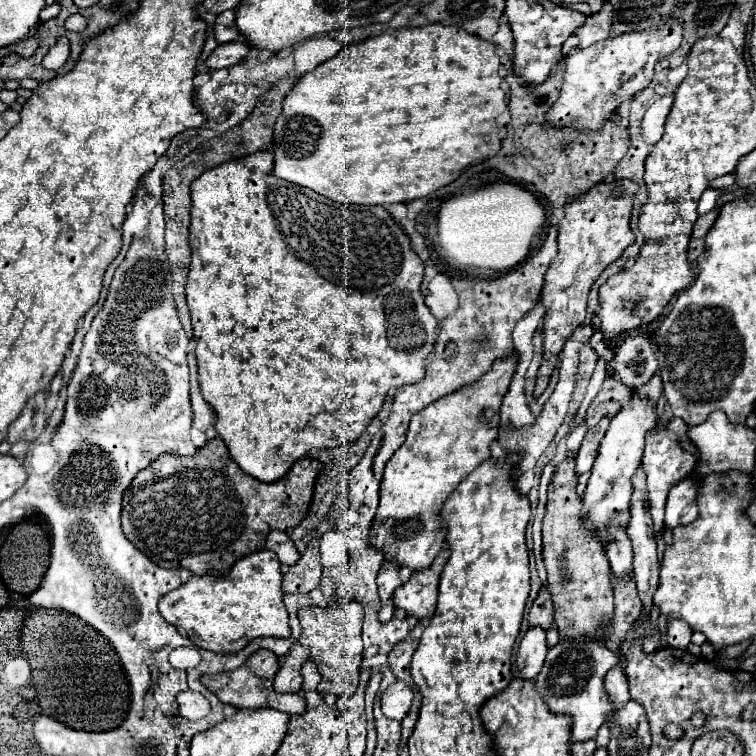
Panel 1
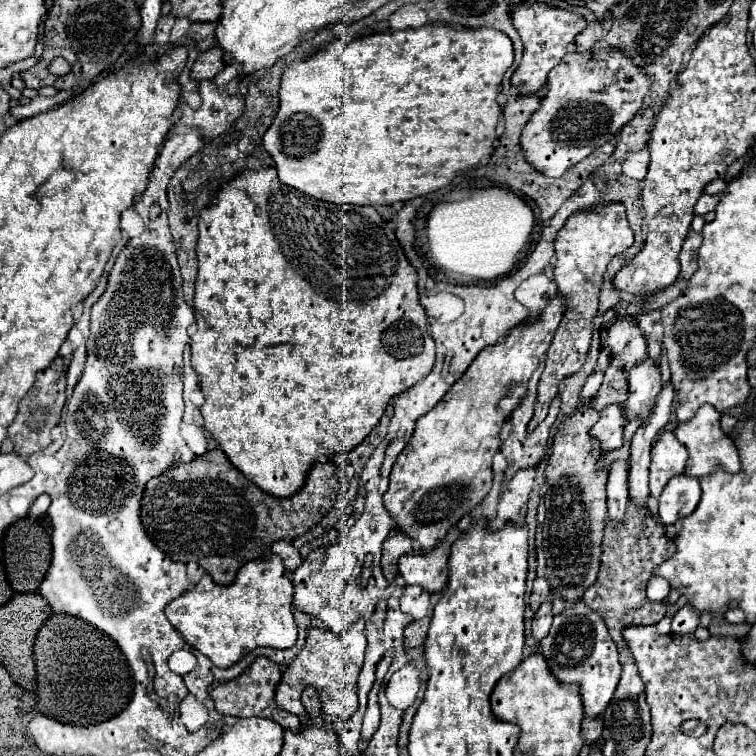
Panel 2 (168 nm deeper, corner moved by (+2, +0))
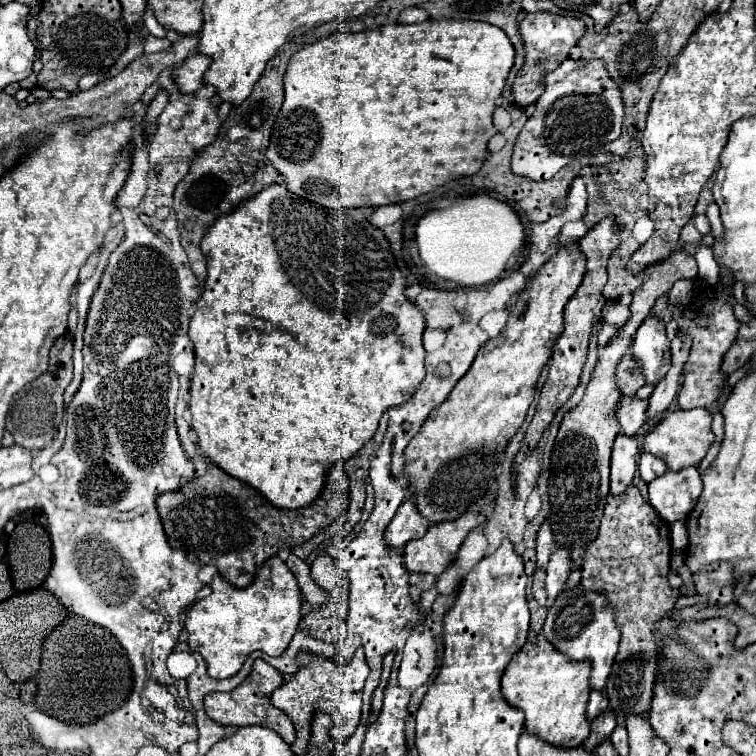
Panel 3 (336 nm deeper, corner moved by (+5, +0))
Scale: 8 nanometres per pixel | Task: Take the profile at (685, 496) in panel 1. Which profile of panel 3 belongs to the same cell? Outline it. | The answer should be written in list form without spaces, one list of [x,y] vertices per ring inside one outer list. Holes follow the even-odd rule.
[[[683,468],[679,472],[667,470],[663,476],[649,482],[649,502],[667,520],[685,520],[695,508],[703,490],[701,474],[697,468]]]

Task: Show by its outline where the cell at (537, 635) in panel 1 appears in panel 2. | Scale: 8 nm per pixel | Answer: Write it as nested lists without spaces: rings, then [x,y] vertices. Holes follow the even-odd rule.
[[[552,596],[538,608],[538,612],[534,614],[532,618],[532,636],[536,642],[540,642],[542,638],[546,638],[546,632],[550,630],[550,624],[552,624],[552,610],[550,610],[550,602],[552,602]]]

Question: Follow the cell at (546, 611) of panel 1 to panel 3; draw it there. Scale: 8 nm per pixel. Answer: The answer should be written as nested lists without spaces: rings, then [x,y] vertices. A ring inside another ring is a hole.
[[[537,568],[535,574],[533,574],[533,596],[539,602],[539,606],[545,606],[547,604],[547,590],[545,590],[543,580],[545,580],[545,570],[539,570]]]

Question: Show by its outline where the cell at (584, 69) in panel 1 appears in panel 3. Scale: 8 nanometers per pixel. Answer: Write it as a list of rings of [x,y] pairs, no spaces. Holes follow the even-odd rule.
[[[565,60],[545,78],[545,92],[523,132],[517,136],[511,170],[531,180],[551,180],[563,166],[579,156],[613,142],[621,134],[623,102],[619,86],[609,78],[603,60]]]

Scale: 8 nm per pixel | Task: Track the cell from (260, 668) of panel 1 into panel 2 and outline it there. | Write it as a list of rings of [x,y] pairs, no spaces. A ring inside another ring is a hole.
[[[256,658],[250,668],[238,678],[238,680],[228,680],[226,684],[212,684],[210,686],[210,696],[214,700],[214,706],[220,714],[230,714],[238,718],[248,718],[248,716],[262,716],[262,718],[272,718],[276,720],[282,728],[288,728],[292,732],[300,730],[300,718],[296,714],[290,714],[282,708],[276,706],[274,702],[274,692],[280,682],[280,668],[274,664],[270,658]]]

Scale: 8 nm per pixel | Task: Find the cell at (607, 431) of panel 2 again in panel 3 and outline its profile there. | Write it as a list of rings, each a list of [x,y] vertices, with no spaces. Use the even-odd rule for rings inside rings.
[[[625,396],[619,404],[617,418],[621,424],[621,434],[635,436],[635,432],[645,424],[645,412],[647,412],[649,400],[641,400],[637,396]]]

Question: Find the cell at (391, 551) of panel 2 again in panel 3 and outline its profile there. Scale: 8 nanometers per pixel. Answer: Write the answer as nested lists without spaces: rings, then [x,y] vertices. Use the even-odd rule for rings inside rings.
[[[409,498],[399,506],[395,518],[391,520],[385,532],[385,542],[391,544],[393,548],[405,546],[409,540],[421,538],[427,532],[427,528],[429,528],[429,520],[419,514],[413,498]]]

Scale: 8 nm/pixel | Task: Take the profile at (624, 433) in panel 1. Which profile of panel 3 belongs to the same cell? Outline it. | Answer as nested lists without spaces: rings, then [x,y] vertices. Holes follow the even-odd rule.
[[[647,316],[643,320],[633,336],[631,350],[639,360],[647,382],[657,384],[667,374],[667,368],[671,366],[671,350],[665,324],[659,318]]]

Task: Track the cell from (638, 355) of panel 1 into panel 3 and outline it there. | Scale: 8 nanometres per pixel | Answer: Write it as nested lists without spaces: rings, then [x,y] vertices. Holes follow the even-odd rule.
[[[607,302],[605,312],[603,312],[603,320],[609,324],[615,324],[617,328],[621,328],[627,320],[629,320],[629,306],[623,302]]]

